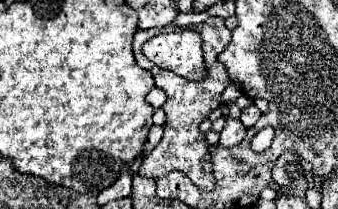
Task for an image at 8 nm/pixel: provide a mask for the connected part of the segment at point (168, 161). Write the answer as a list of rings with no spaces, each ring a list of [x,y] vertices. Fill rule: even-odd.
[[[209,17],[207,21],[195,25],[193,29],[199,32],[201,39],[203,39],[203,59],[205,59],[205,67],[207,67],[207,77],[201,79],[201,81],[191,81],[191,79],[185,79],[185,77],[177,77],[175,73],[169,73],[169,71],[165,71],[161,67],[153,65],[147,57],[143,57],[141,47],[143,47],[143,43],[147,39],[151,39],[153,35],[178,31],[178,28],[168,25],[160,28],[139,29],[135,33],[135,37],[133,37],[133,55],[135,55],[135,61],[139,63],[139,67],[149,69],[153,73],[155,85],[161,87],[161,89],[165,89],[165,93],[167,93],[167,101],[163,105],[163,111],[167,115],[167,121],[163,125],[163,129],[165,129],[163,139],[159,141],[159,145],[151,153],[145,155],[145,159],[143,159],[141,167],[139,167],[139,175],[161,177],[161,175],[165,175],[169,171],[179,169],[179,171],[187,173],[187,177],[193,181],[195,187],[199,187],[201,191],[209,193],[209,191],[215,189],[215,177],[213,177],[209,143],[207,143],[205,135],[199,131],[199,123],[203,119],[207,119],[207,115],[221,105],[221,93],[231,83],[225,65],[219,63],[219,59],[217,59],[217,55],[225,49],[225,43],[229,43],[231,31],[225,27],[225,23],[223,23],[221,17]]]

